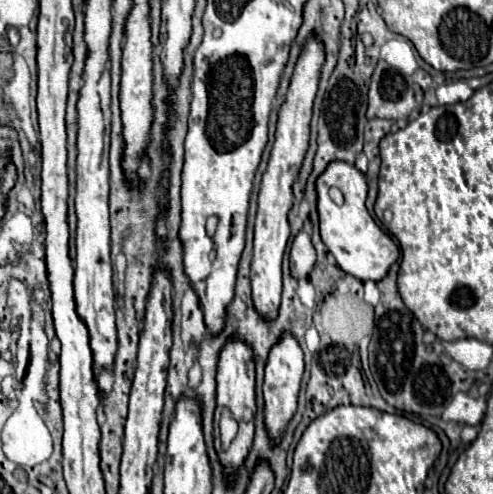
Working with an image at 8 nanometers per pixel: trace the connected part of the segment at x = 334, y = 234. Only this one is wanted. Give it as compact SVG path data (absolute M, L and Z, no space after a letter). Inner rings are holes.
M331 161L325 167L325 171L317 177L315 189L317 189L317 211L319 211L321 239L327 245L327 249L333 253L337 265L345 273L349 273L361 281L383 279L387 269L397 261L399 249L393 243L393 239L385 231L381 231L381 227L375 223L375 219L369 215L369 211L365 207L365 199L367 199L365 175L351 163ZM329 187L337 187L343 193L343 197L345 197L343 205L335 205L331 201L331 197L327 193Z

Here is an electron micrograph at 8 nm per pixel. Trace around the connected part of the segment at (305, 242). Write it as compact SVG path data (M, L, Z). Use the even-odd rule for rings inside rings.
M309 225L305 229L301 229L301 233L295 237L293 245L291 245L291 253L289 253L289 269L291 269L291 277L305 279L309 275L309 271L315 265L315 249L311 245L311 235L309 235Z

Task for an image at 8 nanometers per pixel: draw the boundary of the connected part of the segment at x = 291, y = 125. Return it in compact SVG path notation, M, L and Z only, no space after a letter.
M311 39L305 45L301 57L297 59L285 103L279 111L275 145L273 145L269 165L267 165L267 171L263 175L263 183L261 183L261 191L259 191L259 209L257 209L257 219L255 219L255 247L253 247L253 261L251 261L249 279L251 279L251 293L253 293L255 311L265 321L277 319L277 311L279 311L279 303L281 303L281 261L283 261L287 239L289 239L287 213L289 213L291 203L293 203L291 185L297 179L299 167L301 167L305 151L307 151L311 109L313 109L315 93L317 93L317 83L319 83L323 59L325 59L323 45L317 39Z

